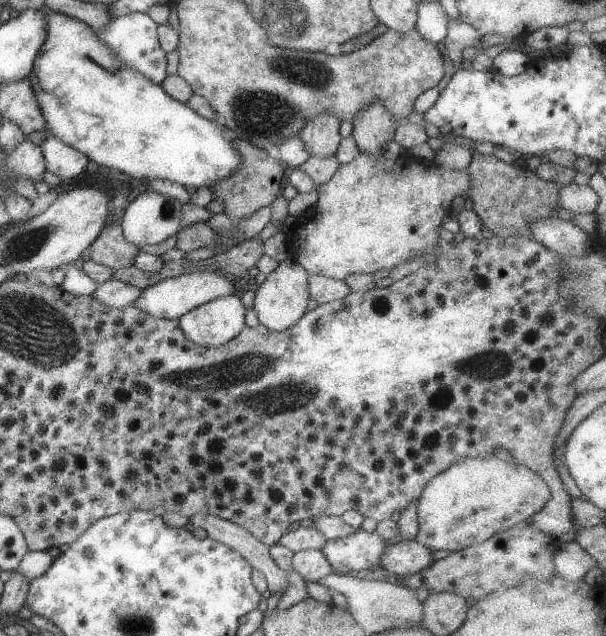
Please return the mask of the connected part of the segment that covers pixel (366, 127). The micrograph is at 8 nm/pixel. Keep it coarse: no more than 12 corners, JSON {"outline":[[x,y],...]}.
{"outline":[[377,100],[356,113],[351,137],[378,157],[399,122]]}

